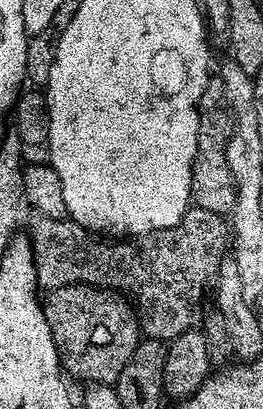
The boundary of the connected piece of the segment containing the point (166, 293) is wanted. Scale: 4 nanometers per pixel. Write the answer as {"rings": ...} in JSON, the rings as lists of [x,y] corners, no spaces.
{"rings":[[[192,205],[183,214],[183,220],[169,229],[150,231],[144,235],[123,237],[118,241],[98,243],[96,236],[70,219],[45,217],[32,218],[29,238],[37,281],[40,288],[54,289],[68,287],[74,283],[86,283],[88,287],[102,287],[126,297],[133,304],[139,316],[139,330],[148,339],[170,341],[181,333],[192,330],[205,314],[203,294],[208,294],[209,284],[218,276],[219,266],[225,258],[223,234],[229,231],[229,223],[222,214]]]}

